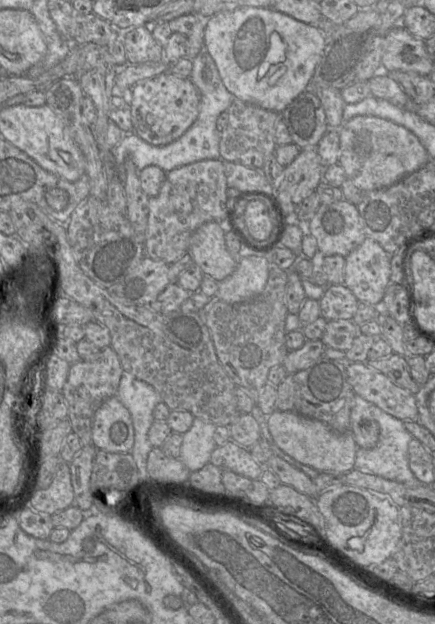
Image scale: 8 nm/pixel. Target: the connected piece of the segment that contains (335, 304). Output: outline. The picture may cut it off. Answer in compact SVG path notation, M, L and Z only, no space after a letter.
M344 284L328 285L319 300L321 316L330 320L352 320L359 301Z

